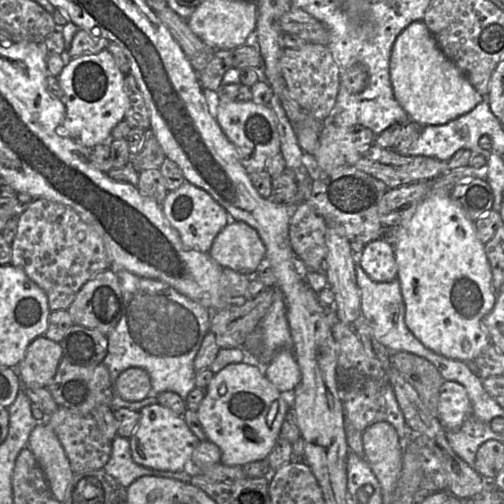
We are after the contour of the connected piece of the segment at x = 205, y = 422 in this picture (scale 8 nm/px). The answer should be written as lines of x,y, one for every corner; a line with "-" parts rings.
245,363
227,365
215,374
206,387
206,395
196,411
207,440
221,450
221,463
226,466
243,466
266,460
280,437
282,423
291,407
291,394
282,394
264,375
262,368

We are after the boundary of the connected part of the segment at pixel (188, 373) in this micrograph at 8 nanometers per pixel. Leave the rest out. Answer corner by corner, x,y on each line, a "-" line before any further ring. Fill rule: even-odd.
123,269
114,271
119,279
123,312
119,322
107,336
107,355
102,362
110,375
112,410
128,408
140,411
146,406
158,403
158,394
167,391
178,394
186,402
189,393
196,388
194,359
210,330
212,311
163,281
140,277
-
131,367
144,369
151,380
151,394
139,402
123,400
116,390
117,378

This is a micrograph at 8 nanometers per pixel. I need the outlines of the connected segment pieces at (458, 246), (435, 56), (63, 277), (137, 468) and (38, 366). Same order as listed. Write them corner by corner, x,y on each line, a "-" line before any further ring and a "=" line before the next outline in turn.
430,195
423,199
414,213
403,219
398,226
397,241
394,246
395,258
398,265
397,279
400,283
401,293
405,304
405,324
412,334
428,349
446,358
461,360
466,363
474,361
491,343
490,337
483,327
483,319
493,309
497,295
493,286
491,266
488,261
485,244
481,242
476,233
475,221
452,199
450,195
=
422,20
412,22
397,36
390,56
390,80
397,102
412,121
422,126
446,124
486,98
441,51
=
37,198
17,217
17,229
11,243
12,265
21,267
25,274
46,294
51,311
67,310
81,287
96,274
110,269
104,243
100,235
69,206
=
119,435
112,441
111,457
103,470
125,488
128,488
134,481
143,476
171,478
186,483
189,483
192,477
186,471
160,471
138,465
132,458
129,439
=
43,335
26,348
24,358
17,366
21,385
28,388
46,387
53,379
63,352
59,343

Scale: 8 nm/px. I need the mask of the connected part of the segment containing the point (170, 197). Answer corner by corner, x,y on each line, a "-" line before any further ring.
185,181
178,189
168,191
162,210
170,225
178,232
184,246
208,253
214,239
229,223
230,215
206,191

